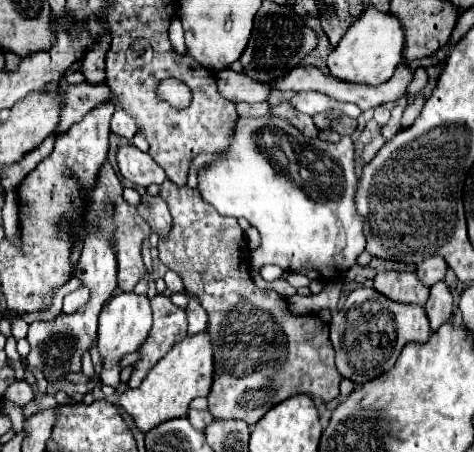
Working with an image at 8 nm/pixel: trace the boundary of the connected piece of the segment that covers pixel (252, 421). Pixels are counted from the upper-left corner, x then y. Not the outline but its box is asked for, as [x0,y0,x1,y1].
[158,179,342,427]

